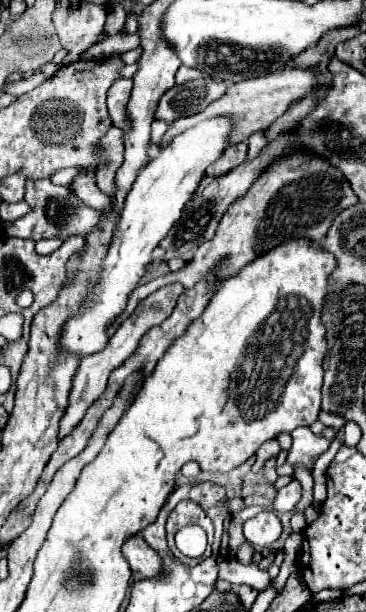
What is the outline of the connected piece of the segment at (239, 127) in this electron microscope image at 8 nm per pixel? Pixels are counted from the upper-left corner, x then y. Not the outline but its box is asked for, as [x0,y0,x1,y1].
[160,68,316,150]

